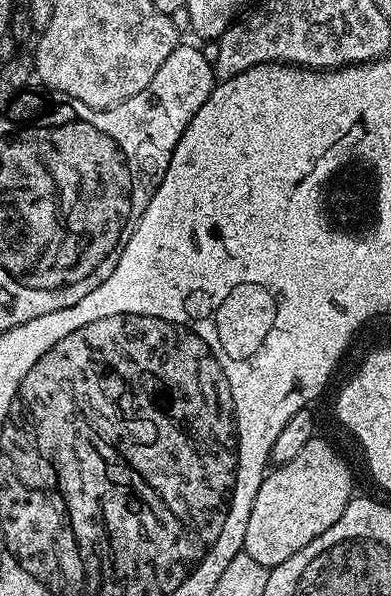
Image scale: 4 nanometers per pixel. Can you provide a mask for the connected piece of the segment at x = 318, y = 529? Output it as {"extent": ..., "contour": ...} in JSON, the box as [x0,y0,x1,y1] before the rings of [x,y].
{"extent":[243,437,352,569],"contour":[[[322,437],[311,439],[293,461],[278,464],[264,475],[249,513],[249,525],[245,525],[243,551],[268,569],[281,565],[281,561],[289,561],[293,553],[305,549],[309,541],[321,537],[345,513],[352,497],[350,465],[333,444]]]}

